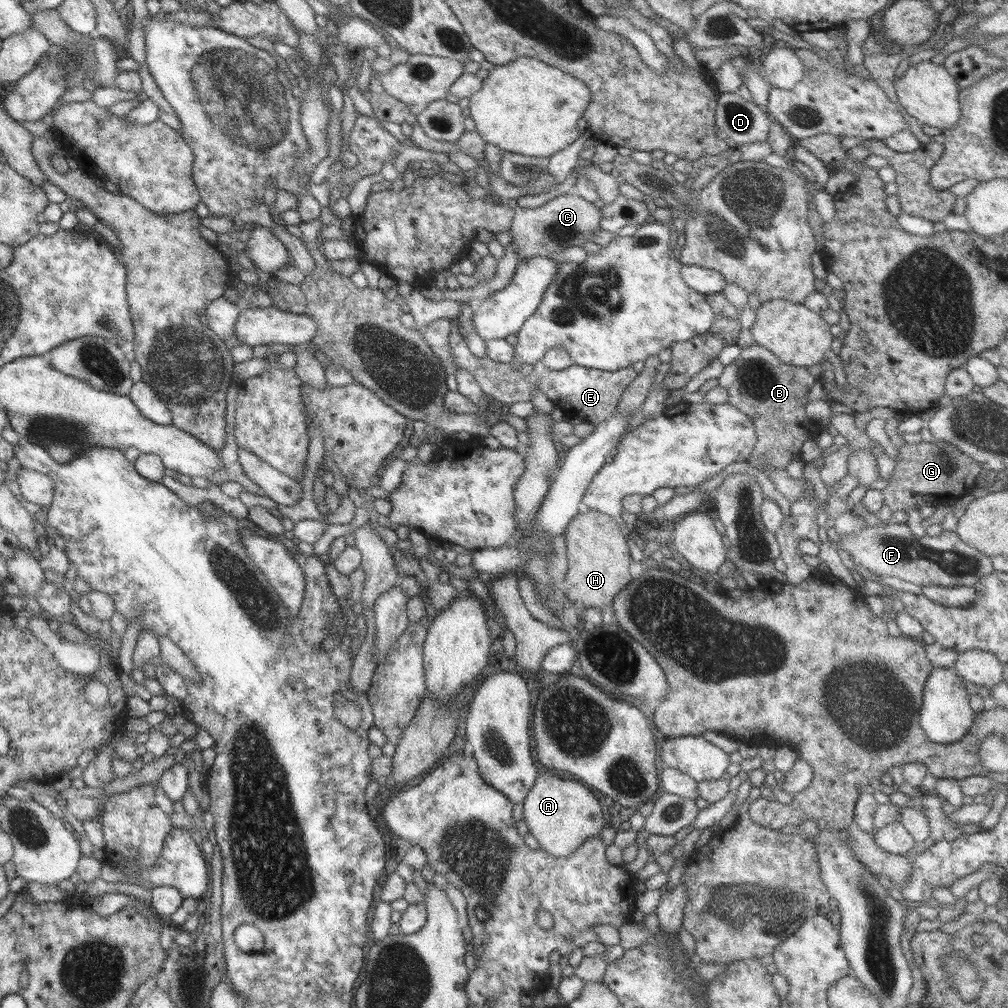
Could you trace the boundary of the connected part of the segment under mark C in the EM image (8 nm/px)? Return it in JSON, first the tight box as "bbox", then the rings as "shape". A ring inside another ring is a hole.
{"bbox":[507,192,603,262],"shape":[[[568,192],[555,196],[539,207],[522,208],[517,205],[507,230],[511,242],[515,244],[516,262],[533,256],[550,258],[553,252],[559,253],[569,246],[581,246],[583,242],[591,241],[591,233],[601,228],[599,209],[603,204],[603,202],[598,204],[587,202]]]}

